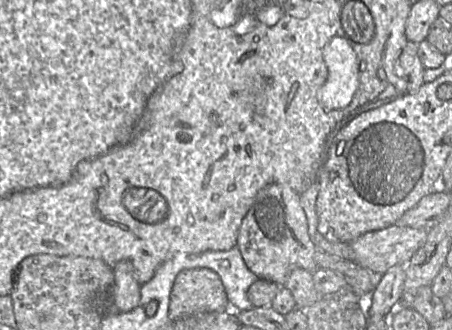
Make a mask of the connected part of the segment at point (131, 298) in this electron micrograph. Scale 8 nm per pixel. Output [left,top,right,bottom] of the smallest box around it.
[111,260,141,312]

